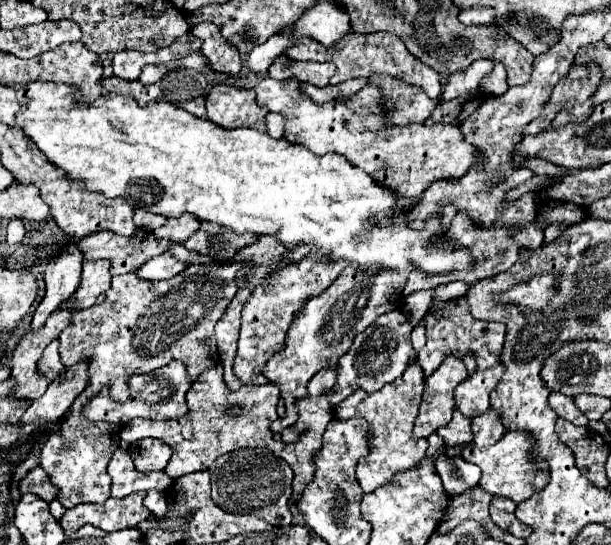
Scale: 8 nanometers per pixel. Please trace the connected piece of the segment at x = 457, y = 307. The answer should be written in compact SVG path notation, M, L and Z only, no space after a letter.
M464 297L446 302L432 301L428 313L424 315L424 327L426 327L426 345L418 351L418 365L422 367L424 377L432 375L440 367L440 363L450 355L464 357L472 353L476 359L486 359L490 355L498 357L506 335L506 327L502 323L488 323L474 319L468 301Z

